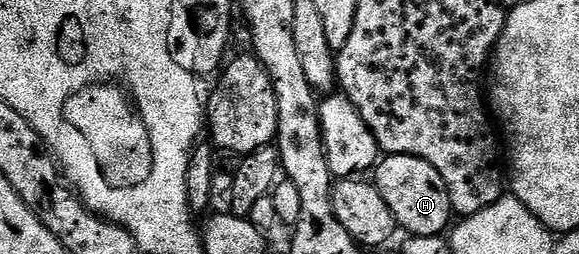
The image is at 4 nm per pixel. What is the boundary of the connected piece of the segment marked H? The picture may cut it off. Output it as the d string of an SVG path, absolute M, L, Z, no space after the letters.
M403 153L383 156L376 166L372 180L380 195L384 195L384 203L388 203L392 210L399 230L407 229L410 237L437 237L451 228L452 210L448 187L444 187L440 171L436 171L436 167L429 165L424 159L409 157Z

